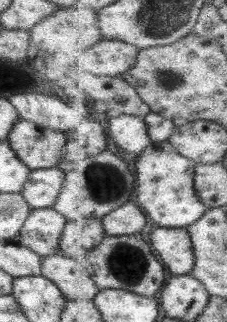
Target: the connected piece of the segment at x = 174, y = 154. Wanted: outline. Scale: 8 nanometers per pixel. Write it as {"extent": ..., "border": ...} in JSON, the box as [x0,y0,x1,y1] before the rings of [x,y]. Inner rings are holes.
{"extent":[136,140,208,228],"border":[[[170,140],[152,143],[136,156],[137,205],[153,221],[154,226],[188,228],[199,221],[208,207],[196,192],[196,161],[185,157]]]}

